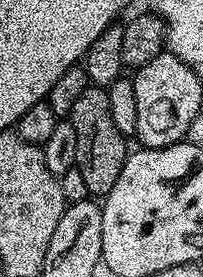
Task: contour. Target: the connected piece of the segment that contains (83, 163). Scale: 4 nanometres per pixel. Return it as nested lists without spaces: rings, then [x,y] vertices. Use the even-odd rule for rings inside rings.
[[[91,86],[76,98],[76,106],[72,106],[68,122],[72,130],[76,130],[76,167],[84,177],[90,196],[104,198],[116,186],[116,178],[120,178],[120,170],[124,170],[124,162],[128,155],[127,137],[116,130],[116,122],[112,122],[112,109],[108,106],[108,94],[102,86]]]

